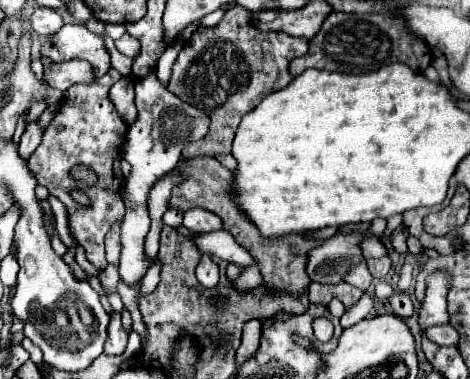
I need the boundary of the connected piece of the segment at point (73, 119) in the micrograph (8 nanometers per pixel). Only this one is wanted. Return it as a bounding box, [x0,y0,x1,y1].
[29,67,127,271]

